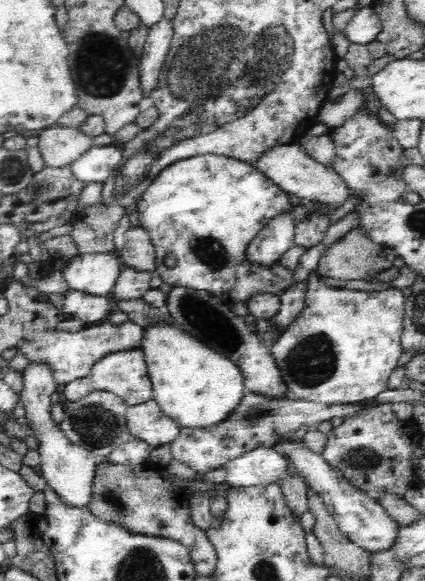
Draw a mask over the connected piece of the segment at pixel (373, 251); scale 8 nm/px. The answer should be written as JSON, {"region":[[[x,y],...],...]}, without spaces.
{"region":[[[352,229],[352,231],[346,233],[344,237],[340,238],[324,251],[316,272],[325,277],[344,281],[370,281],[382,270],[390,269],[396,257],[397,254],[392,249],[385,248],[384,245],[374,244],[374,241],[371,241],[370,237],[364,233],[359,232],[359,229]]]}

